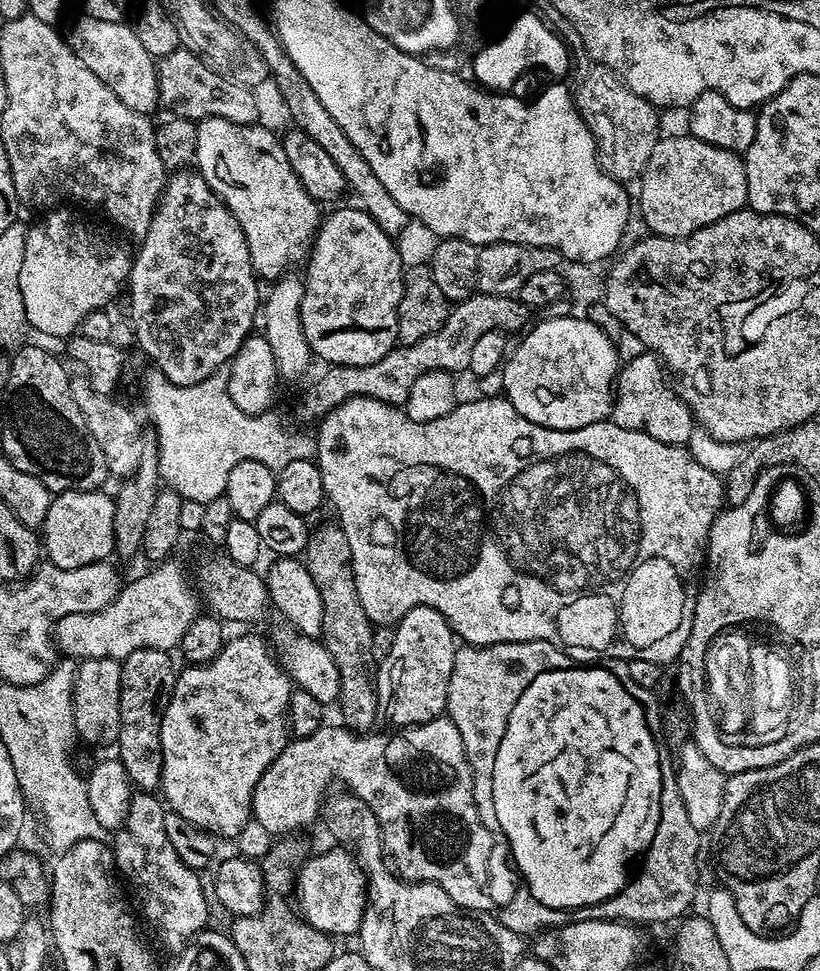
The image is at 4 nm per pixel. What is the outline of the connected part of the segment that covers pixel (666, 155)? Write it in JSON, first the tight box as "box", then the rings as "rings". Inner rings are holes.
{"box":[638,134,748,238],"rings":[[[691,134],[683,135],[665,135],[656,141],[638,181],[638,216],[640,212],[649,233],[661,238],[689,236],[726,218],[726,214],[739,212],[748,203],[743,159]]]}

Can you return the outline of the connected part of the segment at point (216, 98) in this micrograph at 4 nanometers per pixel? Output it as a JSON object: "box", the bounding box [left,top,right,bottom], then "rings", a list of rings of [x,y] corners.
{"box":[156,50,261,124],"rings":[[[177,50],[163,57],[156,69],[156,81],[160,91],[159,103],[163,107],[165,104],[173,117],[195,122],[206,118],[226,118],[226,122],[239,124],[255,124],[261,119],[260,104],[249,85],[220,75],[191,50]]]}

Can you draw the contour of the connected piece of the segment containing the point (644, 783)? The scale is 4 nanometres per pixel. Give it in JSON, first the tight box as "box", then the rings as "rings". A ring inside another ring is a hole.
{"box":[491,662,669,908],"rings":[[[581,662],[574,668],[564,668],[562,674],[554,670],[548,676],[542,676],[536,680],[536,684],[518,702],[518,708],[514,709],[514,716],[506,716],[510,721],[510,730],[504,730],[502,742],[499,743],[498,754],[494,759],[494,772],[491,781],[493,788],[495,816],[498,817],[498,832],[507,841],[512,854],[513,862],[519,869],[519,875],[523,883],[542,902],[542,906],[551,908],[589,908],[598,902],[606,902],[614,898],[618,890],[626,890],[626,880],[638,866],[638,862],[650,852],[650,846],[656,844],[656,838],[660,834],[660,824],[664,818],[662,808],[662,748],[669,748],[662,726],[654,728],[652,720],[648,716],[648,708],[642,698],[632,694],[626,686],[626,682],[606,667],[604,674],[603,662]]]}

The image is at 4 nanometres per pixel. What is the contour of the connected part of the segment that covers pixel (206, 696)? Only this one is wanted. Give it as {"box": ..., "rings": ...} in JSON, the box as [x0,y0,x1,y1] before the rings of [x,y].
{"box":[162,636,294,838],"rings":[[[260,636],[229,639],[223,651],[209,664],[185,669],[176,677],[172,697],[162,718],[162,796],[167,807],[182,814],[186,822],[194,822],[194,826],[217,838],[234,838],[252,816],[254,790],[262,774],[290,742],[288,703],[294,690],[292,677],[270,651],[270,644]]]}

